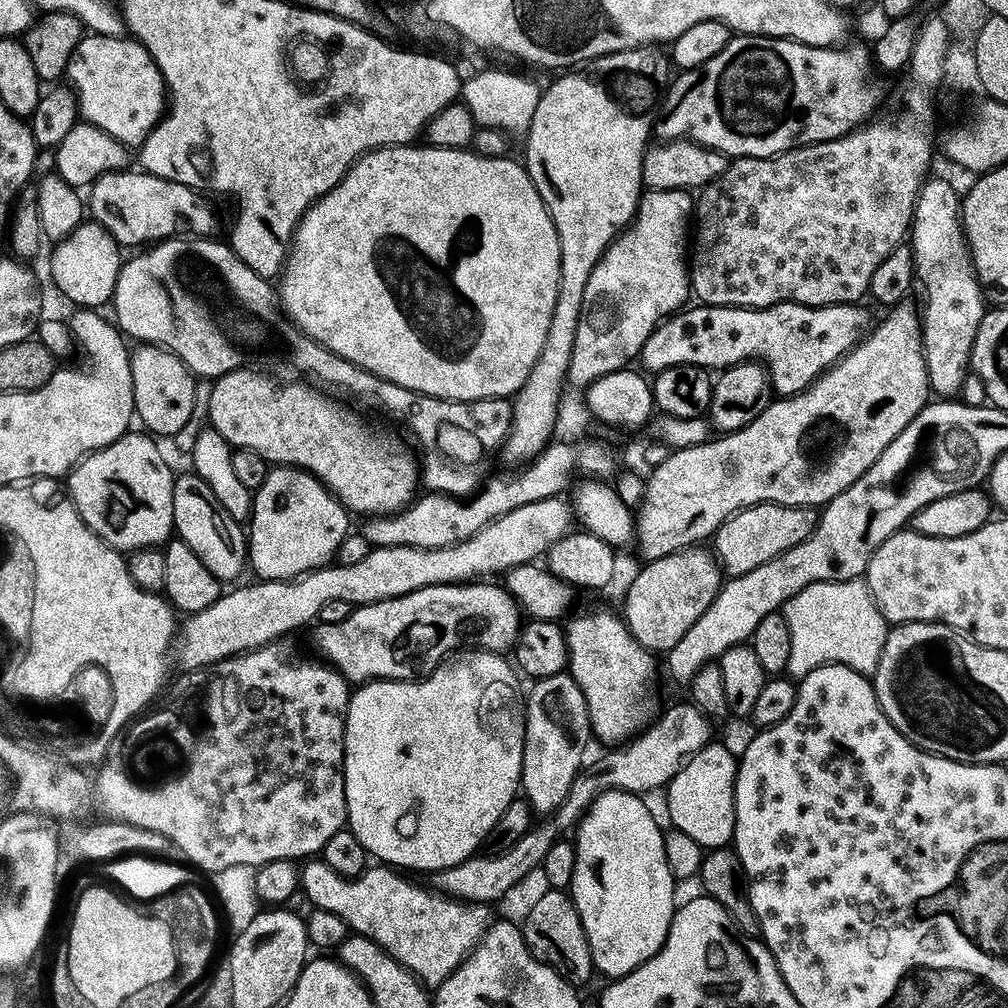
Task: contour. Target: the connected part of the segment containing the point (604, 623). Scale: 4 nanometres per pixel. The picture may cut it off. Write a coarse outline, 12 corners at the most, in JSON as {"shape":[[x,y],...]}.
{"shape":[[612,612],[566,624],[567,671],[593,737],[619,746],[657,715],[657,657]]}

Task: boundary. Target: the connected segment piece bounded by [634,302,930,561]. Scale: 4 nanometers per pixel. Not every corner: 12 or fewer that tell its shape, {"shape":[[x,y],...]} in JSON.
{"shape":[[901,302],[797,396],[669,451],[657,560],[756,504],[829,504],[930,400]]}

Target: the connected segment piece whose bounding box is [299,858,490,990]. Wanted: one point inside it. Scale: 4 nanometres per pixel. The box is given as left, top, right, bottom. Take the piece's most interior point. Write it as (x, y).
(431, 934)

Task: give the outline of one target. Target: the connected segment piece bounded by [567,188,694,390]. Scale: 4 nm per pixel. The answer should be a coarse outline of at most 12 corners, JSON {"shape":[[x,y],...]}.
{"shape":[[648,190],[586,282],[567,383],[627,369],[690,296],[693,197]]}

